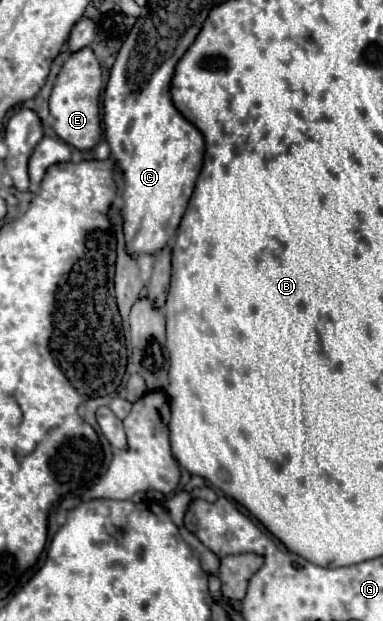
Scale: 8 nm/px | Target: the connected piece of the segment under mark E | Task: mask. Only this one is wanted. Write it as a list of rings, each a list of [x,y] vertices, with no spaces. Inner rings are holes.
[[[85,47],[77,53],[71,53],[57,75],[57,83],[49,97],[49,109],[55,119],[53,129],[59,139],[77,151],[91,151],[101,139],[101,119],[99,119],[99,93],[103,87],[101,67],[91,47]]]

